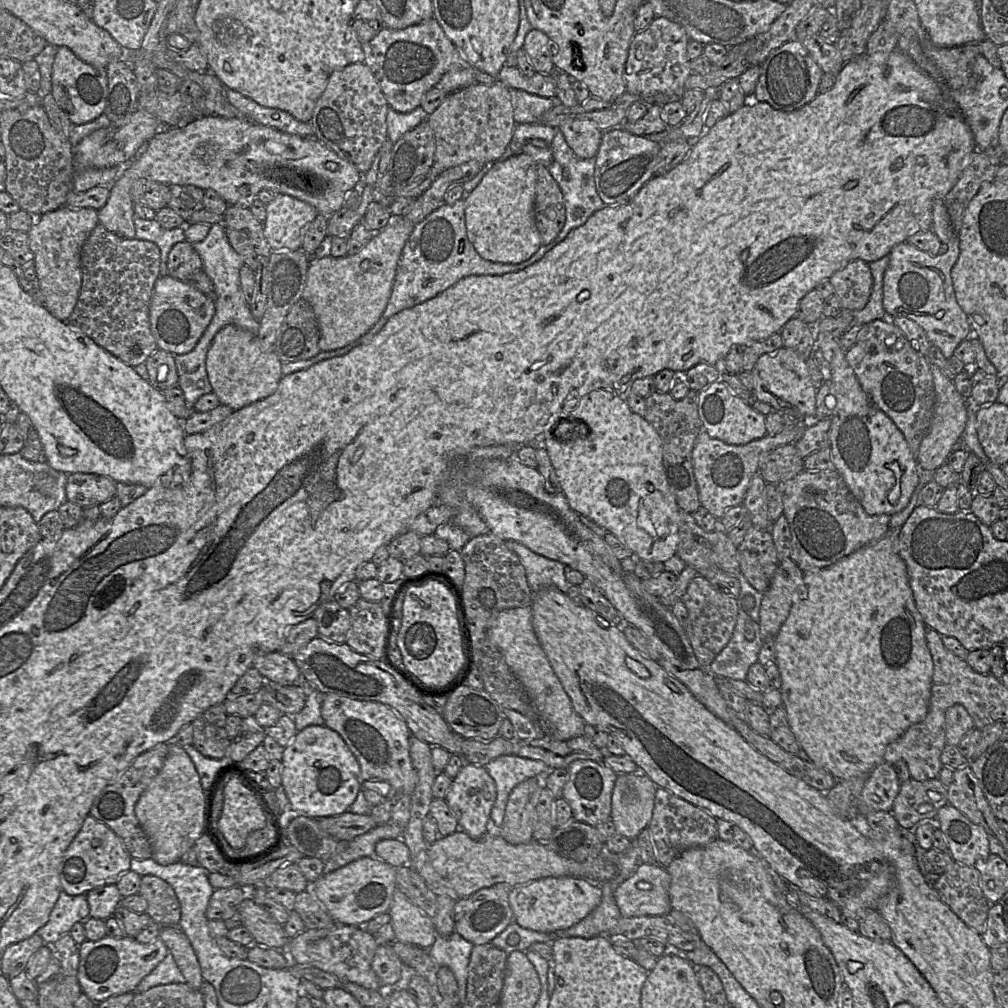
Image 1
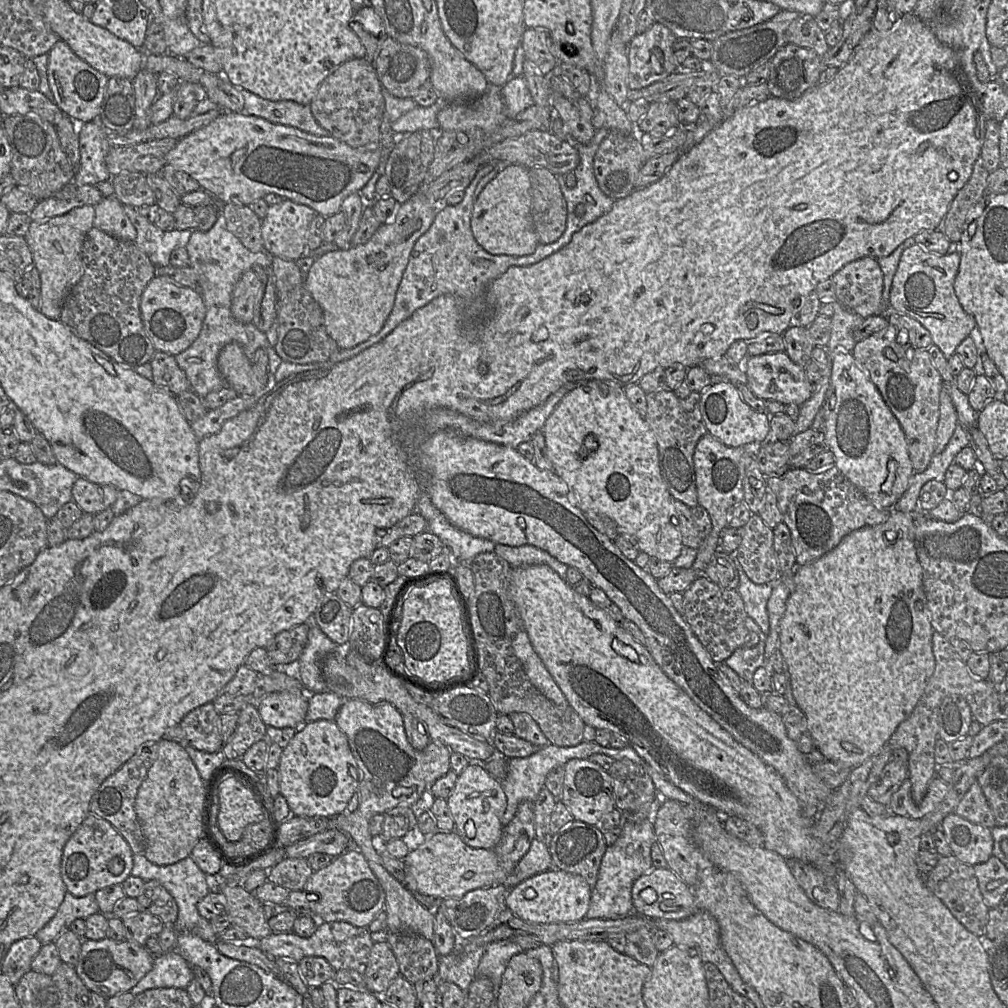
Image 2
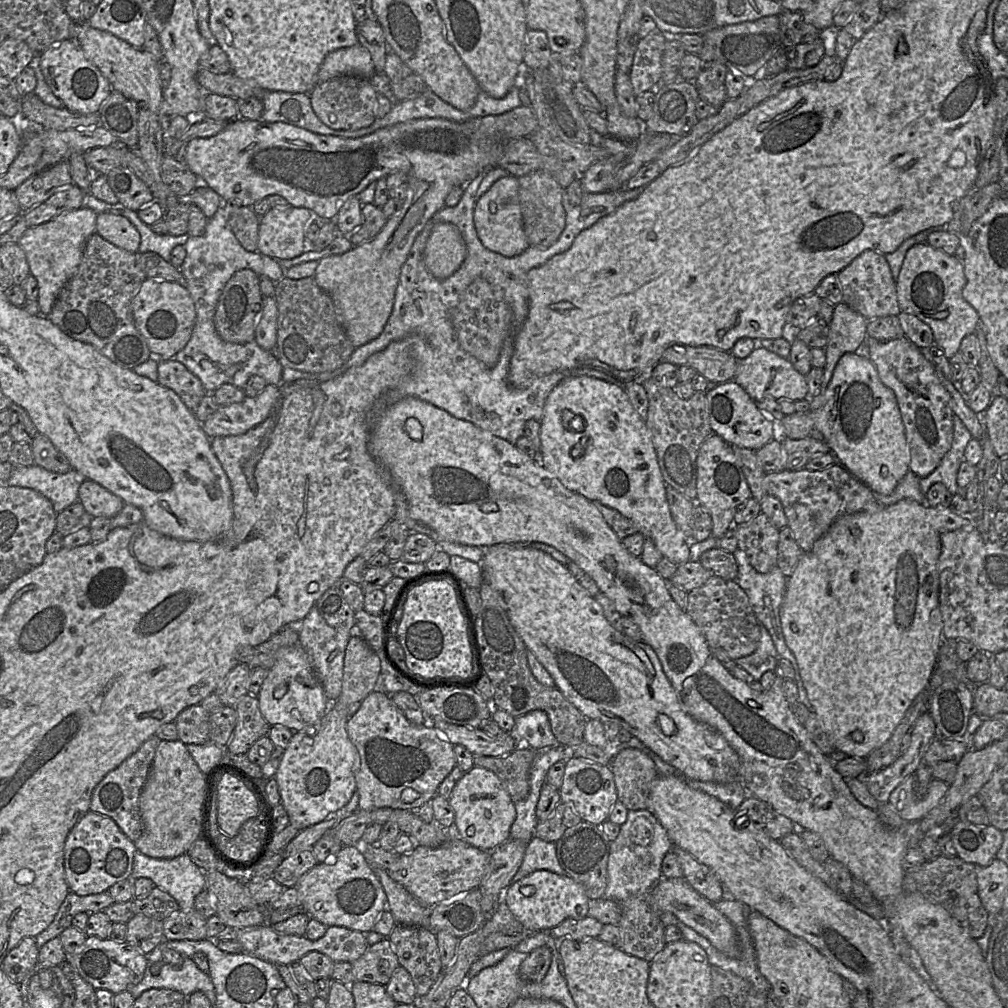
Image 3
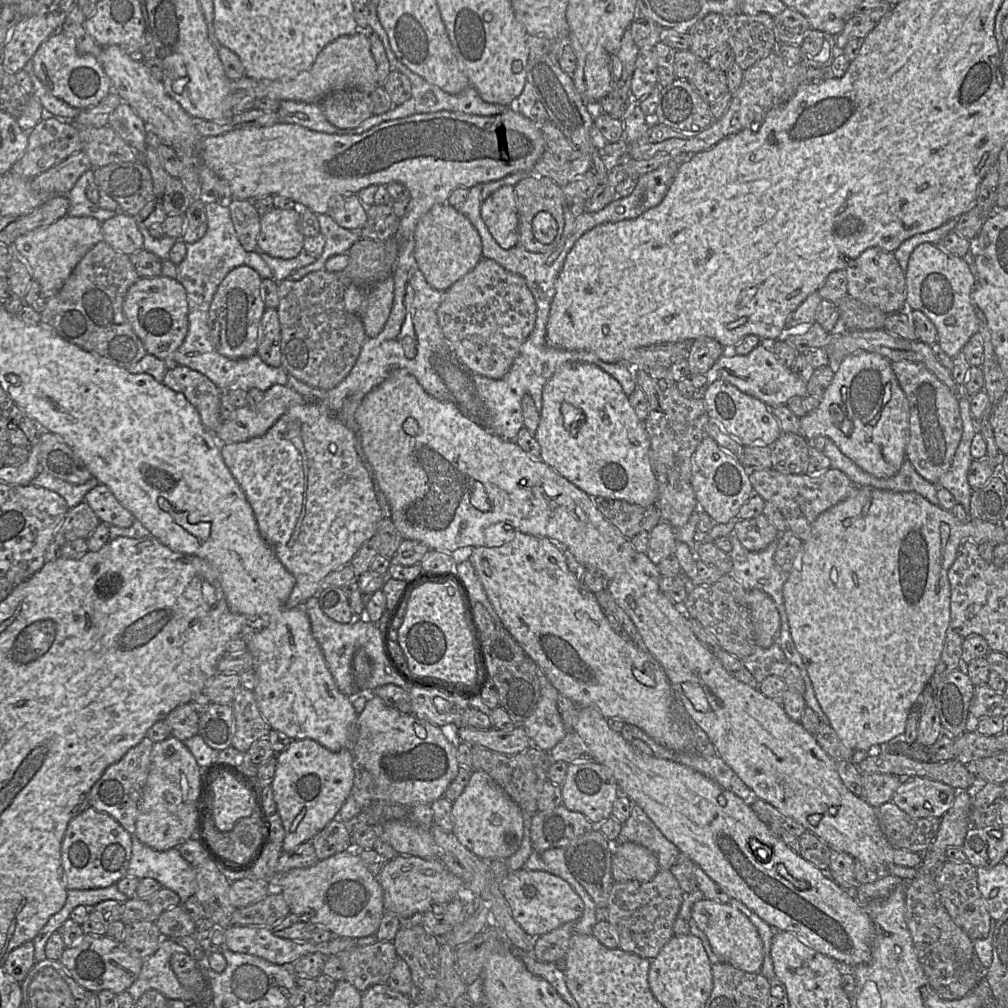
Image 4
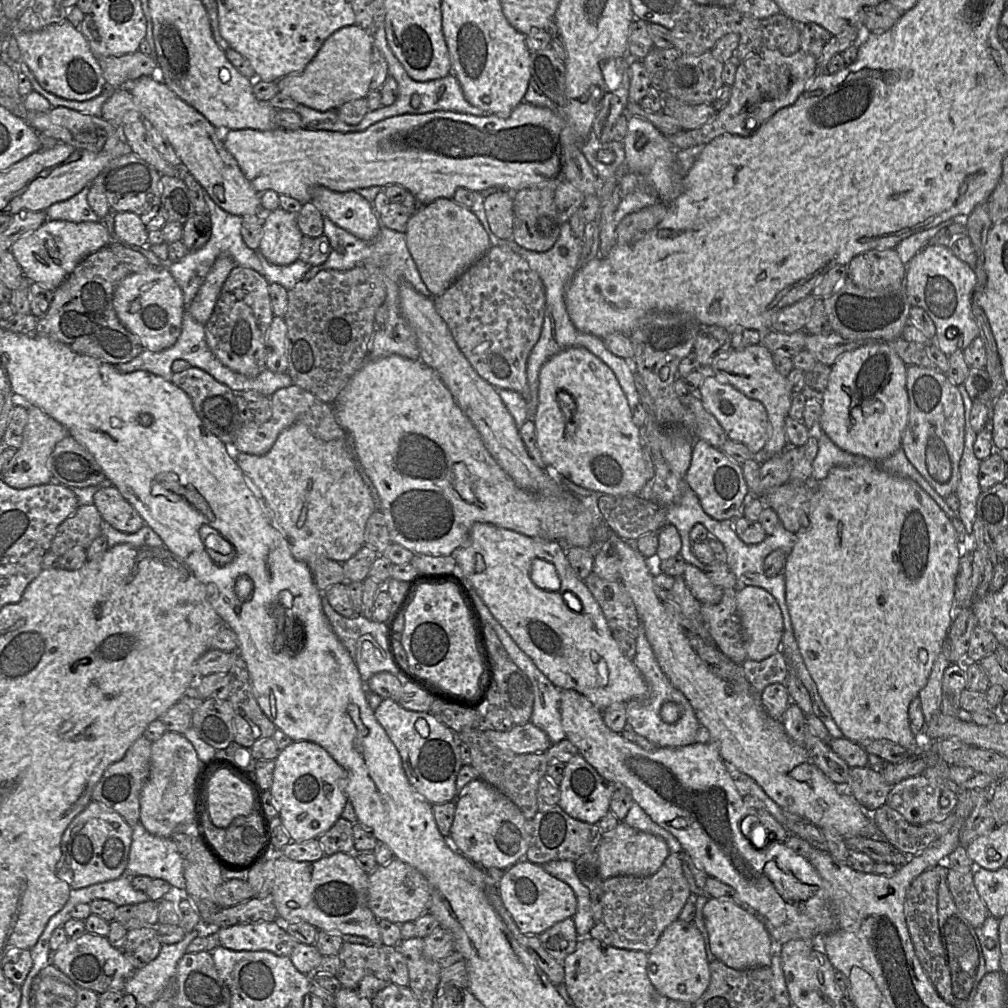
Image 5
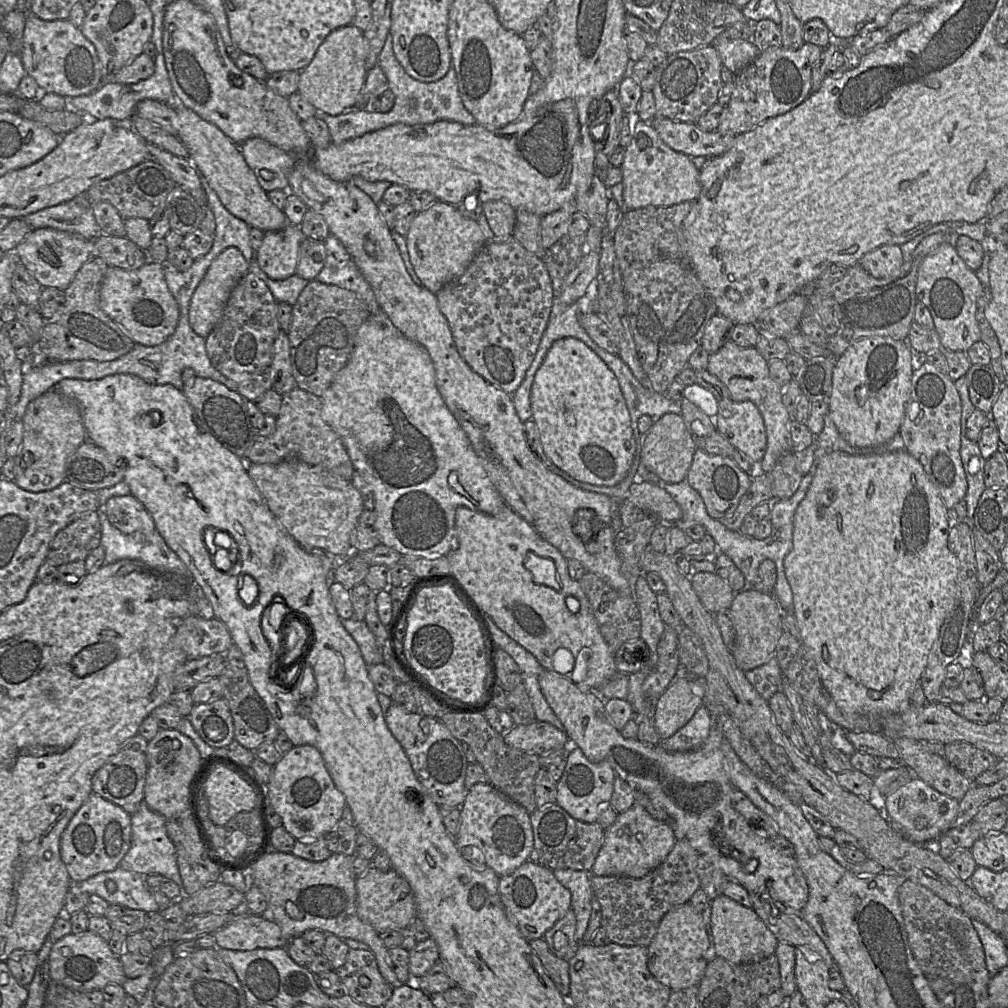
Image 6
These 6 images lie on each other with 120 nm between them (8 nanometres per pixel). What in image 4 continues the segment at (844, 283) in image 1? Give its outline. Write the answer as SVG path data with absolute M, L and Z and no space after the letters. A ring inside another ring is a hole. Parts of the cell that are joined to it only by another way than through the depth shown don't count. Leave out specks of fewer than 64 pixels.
M871 247L864 250L846 269L847 293L850 297L877 308L886 315L906 310L906 280L893 252Z

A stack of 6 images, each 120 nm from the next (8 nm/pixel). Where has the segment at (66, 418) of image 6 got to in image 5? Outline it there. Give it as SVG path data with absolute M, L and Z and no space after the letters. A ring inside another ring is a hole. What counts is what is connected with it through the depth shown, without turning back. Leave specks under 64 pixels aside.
M28 406L28 422L23 431L22 445L17 449L15 457L9 462L8 466L3 469L2 480L16 489L26 489L53 482L53 476L48 469L48 459L55 445L67 436L70 436L69 432L62 424L48 416L40 408Z

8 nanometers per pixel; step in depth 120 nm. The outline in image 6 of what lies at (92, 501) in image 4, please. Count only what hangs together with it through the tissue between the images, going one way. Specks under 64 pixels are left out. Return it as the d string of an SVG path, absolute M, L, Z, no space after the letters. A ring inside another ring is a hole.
M114 496L102 506L110 523L124 534L152 533L154 521L145 506L134 496Z

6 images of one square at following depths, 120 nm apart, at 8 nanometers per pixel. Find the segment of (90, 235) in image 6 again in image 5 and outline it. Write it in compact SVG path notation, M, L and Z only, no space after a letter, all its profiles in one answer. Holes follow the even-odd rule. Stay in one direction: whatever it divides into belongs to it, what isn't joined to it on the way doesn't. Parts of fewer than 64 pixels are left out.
M92 184L85 186L71 198L52 204L45 212L47 220L64 220L69 222L101 222L87 201Z

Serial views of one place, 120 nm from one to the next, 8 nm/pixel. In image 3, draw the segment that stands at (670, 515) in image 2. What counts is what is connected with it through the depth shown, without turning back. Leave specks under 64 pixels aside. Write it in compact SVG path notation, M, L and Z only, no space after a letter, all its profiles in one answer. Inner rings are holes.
M590 376L567 377L560 381L548 395L540 420L539 462L569 490L590 501L599 501L631 519L637 525L638 532L645 538L650 538L663 557L676 565L689 561L689 543L671 516L666 484L660 471L651 433L633 408L624 388ZM565 409L573 412L575 416L582 417L583 430L573 430L563 424L562 412ZM583 437L587 437L584 453L579 458L573 458L571 450Z

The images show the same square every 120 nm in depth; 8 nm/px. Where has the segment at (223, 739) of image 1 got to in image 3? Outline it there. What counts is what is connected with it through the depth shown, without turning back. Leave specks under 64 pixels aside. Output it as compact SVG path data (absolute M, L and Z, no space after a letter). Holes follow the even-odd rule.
M200 704L185 708L177 715L174 723L178 739L185 745L200 745L209 741L210 713Z

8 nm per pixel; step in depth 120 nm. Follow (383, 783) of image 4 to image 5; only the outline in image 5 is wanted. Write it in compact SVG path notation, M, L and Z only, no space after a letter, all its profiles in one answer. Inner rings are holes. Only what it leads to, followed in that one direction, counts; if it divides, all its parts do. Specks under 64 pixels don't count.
M383 699L374 715L397 748L415 791L431 805L455 801L456 779L463 766L457 734L430 712L407 710L392 699Z

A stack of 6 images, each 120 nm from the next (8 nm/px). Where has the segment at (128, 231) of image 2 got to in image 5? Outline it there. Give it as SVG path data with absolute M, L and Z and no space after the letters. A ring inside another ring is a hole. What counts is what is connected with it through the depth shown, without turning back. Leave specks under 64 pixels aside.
M116 212L113 217L114 240L124 245L149 249L148 233L141 217L132 212Z

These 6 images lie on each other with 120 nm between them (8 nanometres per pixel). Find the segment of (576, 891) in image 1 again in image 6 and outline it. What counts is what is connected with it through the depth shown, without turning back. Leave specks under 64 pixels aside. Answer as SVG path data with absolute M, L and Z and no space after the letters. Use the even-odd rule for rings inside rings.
M531 861L524 862L512 874L500 877L499 892L527 941L543 938L571 909L571 893L555 878L553 870Z

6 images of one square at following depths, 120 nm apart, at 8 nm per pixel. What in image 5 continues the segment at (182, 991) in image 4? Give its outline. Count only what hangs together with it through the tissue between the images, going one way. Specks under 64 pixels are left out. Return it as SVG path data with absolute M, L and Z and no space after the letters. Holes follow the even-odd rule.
M201 922L200 928L196 928L193 931L186 933L185 937L180 942L168 945L162 944L162 948L157 958L147 964L145 967L136 970L135 974L126 982L124 992L133 995L139 1005L151 1006L151 1004L158 1000L163 994L163 990L169 981L173 980L177 965L183 955L187 953L186 949L188 945L195 938L199 936L206 936L208 932L217 930L218 929L204 928Z

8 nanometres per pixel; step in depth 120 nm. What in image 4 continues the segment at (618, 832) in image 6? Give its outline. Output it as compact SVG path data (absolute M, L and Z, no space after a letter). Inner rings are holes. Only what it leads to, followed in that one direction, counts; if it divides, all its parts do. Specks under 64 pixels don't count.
M633 842L612 845L612 877L615 882L651 881L659 871L656 855Z

